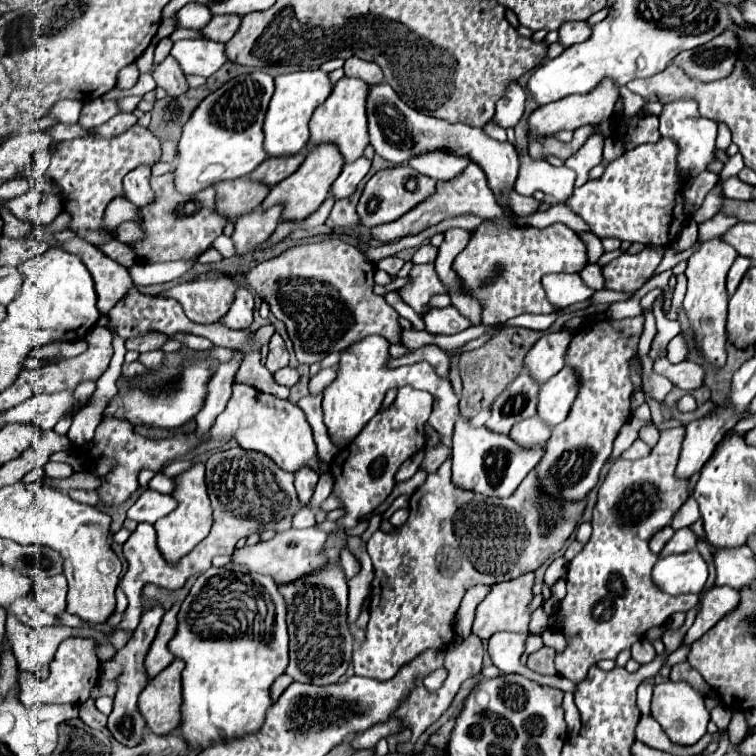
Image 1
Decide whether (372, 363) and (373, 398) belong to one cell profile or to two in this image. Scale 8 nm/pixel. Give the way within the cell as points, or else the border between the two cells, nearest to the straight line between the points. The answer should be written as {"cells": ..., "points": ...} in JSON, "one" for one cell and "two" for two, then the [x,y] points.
{"cells":"one","points":[[370,382]]}

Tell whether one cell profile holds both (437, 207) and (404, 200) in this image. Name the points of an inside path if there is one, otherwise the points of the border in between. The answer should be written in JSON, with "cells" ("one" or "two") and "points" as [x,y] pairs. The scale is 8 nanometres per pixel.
{"cells":"two","points":[[399,219],[406,216],[408,212],[411,212],[411,209],[418,208],[420,204],[430,200],[437,192],[437,187]]}

